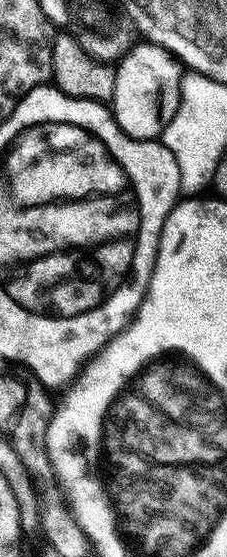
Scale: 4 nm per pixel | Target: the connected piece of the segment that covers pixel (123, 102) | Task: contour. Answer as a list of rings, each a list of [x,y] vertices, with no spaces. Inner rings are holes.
[[[147,40],[133,45],[115,67],[114,92],[110,109],[117,124],[129,138],[156,140],[163,135],[180,103],[182,63],[166,48]]]

